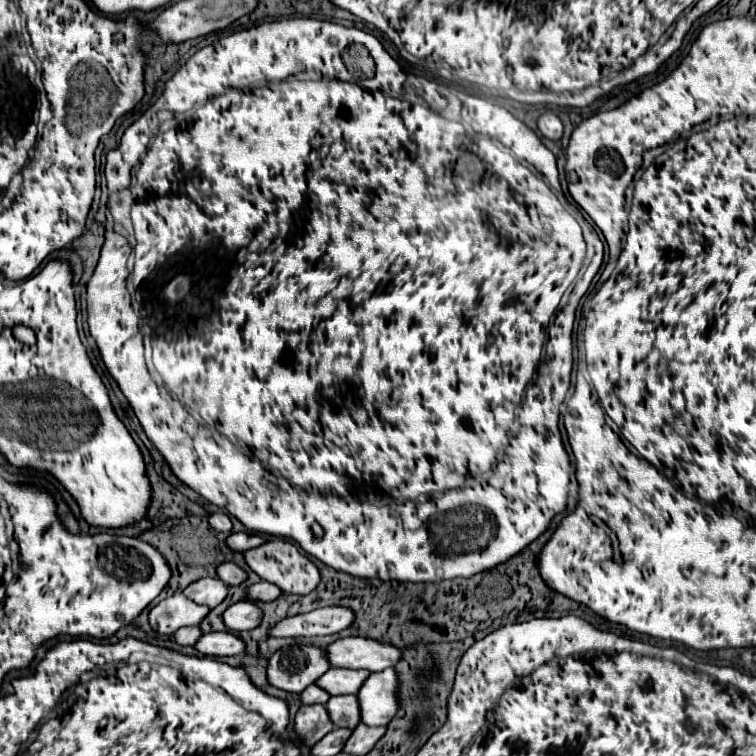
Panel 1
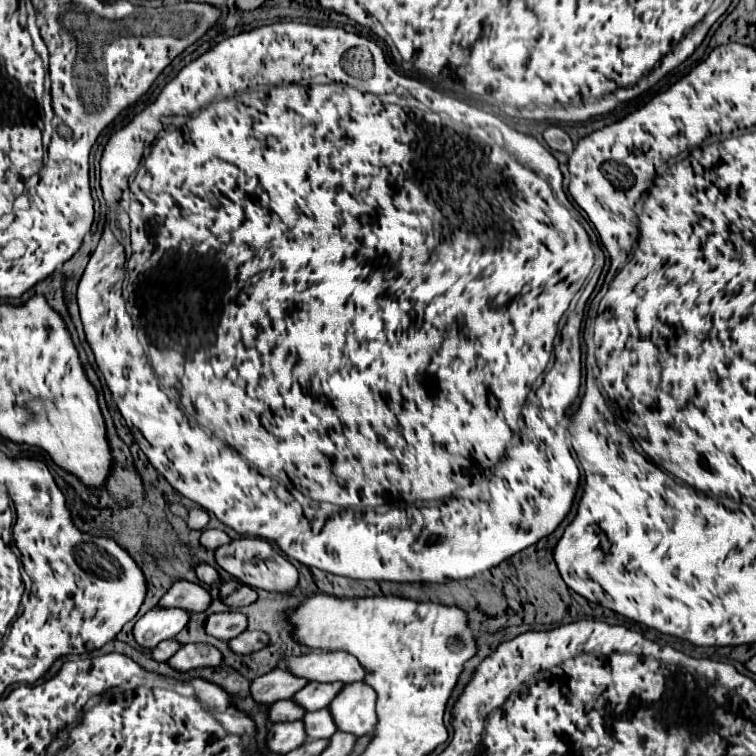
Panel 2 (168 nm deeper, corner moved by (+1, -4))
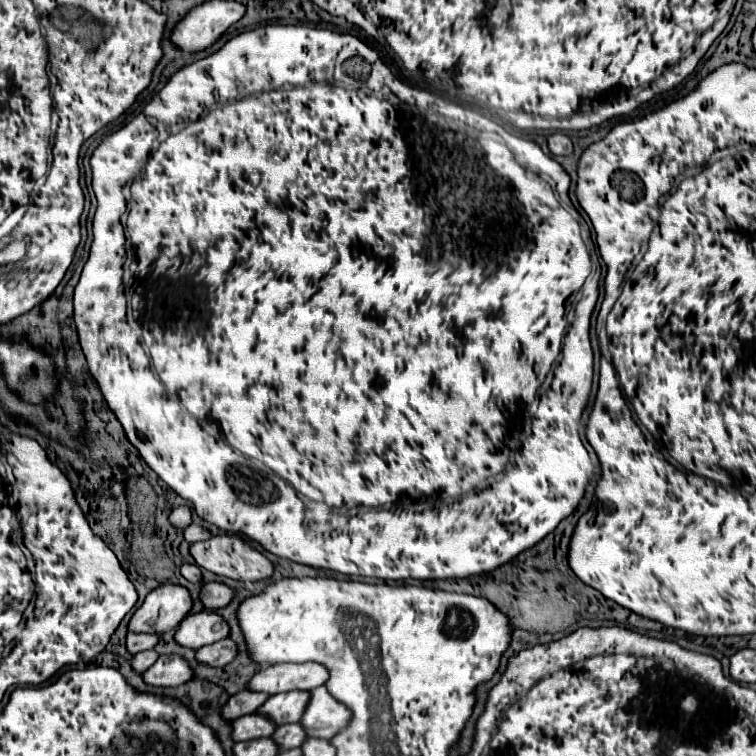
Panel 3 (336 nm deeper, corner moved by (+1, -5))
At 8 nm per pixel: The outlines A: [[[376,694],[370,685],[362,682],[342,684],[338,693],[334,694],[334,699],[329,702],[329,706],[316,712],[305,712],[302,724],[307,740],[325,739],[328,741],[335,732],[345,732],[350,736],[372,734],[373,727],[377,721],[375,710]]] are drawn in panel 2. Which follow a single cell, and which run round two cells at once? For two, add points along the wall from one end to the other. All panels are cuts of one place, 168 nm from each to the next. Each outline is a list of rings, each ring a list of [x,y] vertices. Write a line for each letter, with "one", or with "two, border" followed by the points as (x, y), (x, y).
A: two, border (326, 707), (332, 719), (337, 731)

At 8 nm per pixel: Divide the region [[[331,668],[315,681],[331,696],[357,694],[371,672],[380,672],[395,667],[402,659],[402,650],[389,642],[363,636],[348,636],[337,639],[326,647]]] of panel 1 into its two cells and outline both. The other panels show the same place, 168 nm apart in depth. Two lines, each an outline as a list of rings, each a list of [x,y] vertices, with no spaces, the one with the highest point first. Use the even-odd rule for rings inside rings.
[[[363,636],[337,639],[326,650],[331,667],[367,669],[370,672],[395,667],[402,659],[402,650],[397,646]]]
[[[331,667],[315,684],[326,689],[331,696],[357,694],[370,675],[367,669]]]

